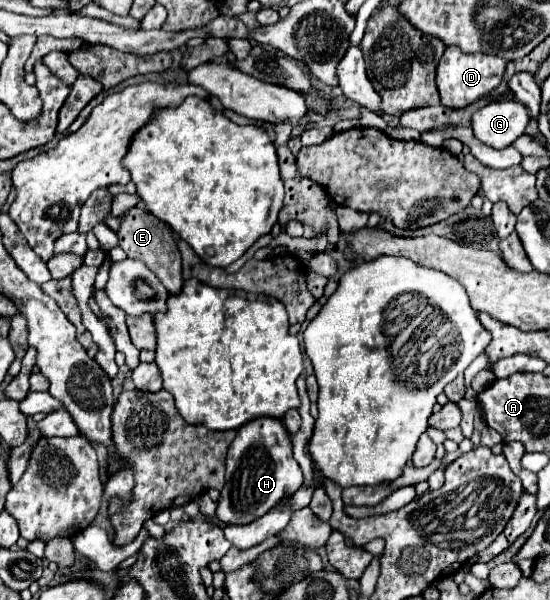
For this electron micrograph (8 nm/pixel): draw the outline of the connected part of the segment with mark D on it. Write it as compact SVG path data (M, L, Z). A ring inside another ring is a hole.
M447 46L443 58L437 66L437 88L441 94L441 104L447 108L463 108L483 98L487 92L497 88L503 80L505 60L489 54L465 54L457 46Z

